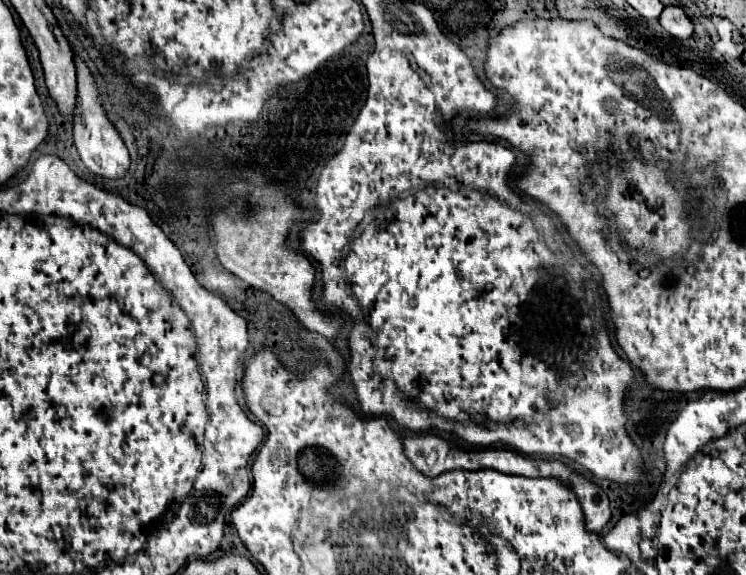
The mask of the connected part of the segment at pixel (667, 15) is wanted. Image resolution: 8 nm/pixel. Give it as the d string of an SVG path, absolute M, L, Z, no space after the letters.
M666 7L660 15L660 25L670 35L674 35L676 39L682 39L682 41L686 41L694 31L690 19L686 17L686 13L680 7Z

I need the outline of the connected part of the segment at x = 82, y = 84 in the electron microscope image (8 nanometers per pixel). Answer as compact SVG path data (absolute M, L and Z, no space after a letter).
M76 59L76 67L78 67L78 99L76 99L76 121L74 121L74 145L78 149L78 155L94 175L106 179L122 179L130 169L128 149L120 139L120 135L116 133L116 129L110 125L104 109L98 103L98 93L94 89L94 81L88 67L80 59Z

